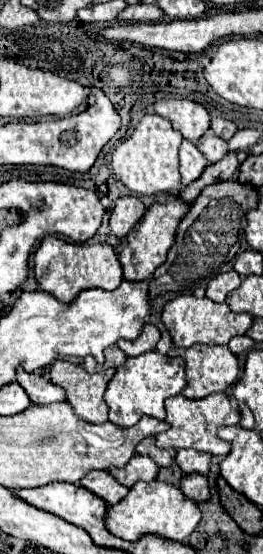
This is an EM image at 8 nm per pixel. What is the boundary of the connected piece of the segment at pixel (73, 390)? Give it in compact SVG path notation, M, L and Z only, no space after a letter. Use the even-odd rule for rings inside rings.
M59 359L51 365L49 373L51 373L51 383L65 389L67 401L81 419L89 423L107 421L109 407L103 399L103 393L107 389L107 383L115 375L115 369L89 375L81 365L73 365L69 361Z

